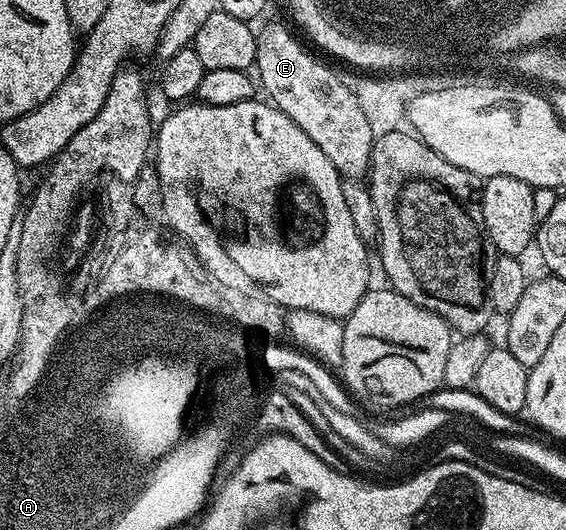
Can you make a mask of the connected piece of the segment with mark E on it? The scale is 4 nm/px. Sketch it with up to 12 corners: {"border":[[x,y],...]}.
{"border":[[280,23],[257,32],[272,105],[343,178],[375,137],[341,74]]}

